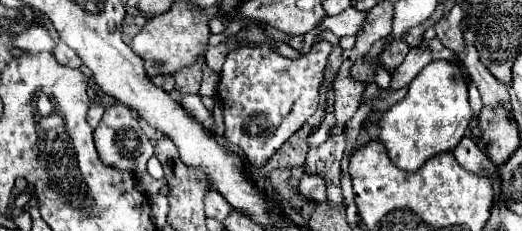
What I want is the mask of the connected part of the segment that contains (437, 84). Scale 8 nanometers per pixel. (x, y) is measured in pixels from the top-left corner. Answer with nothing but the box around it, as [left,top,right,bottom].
[378,60,472,172]

